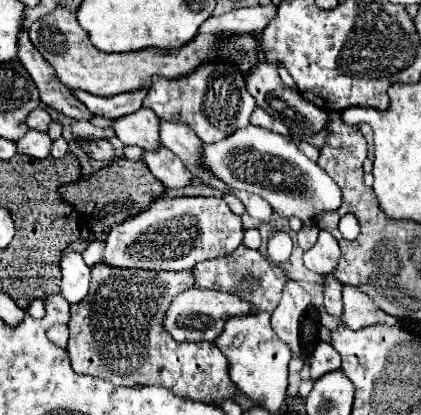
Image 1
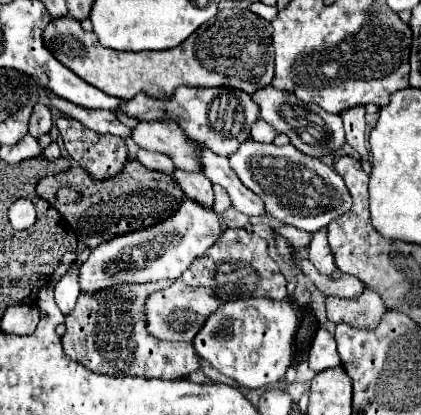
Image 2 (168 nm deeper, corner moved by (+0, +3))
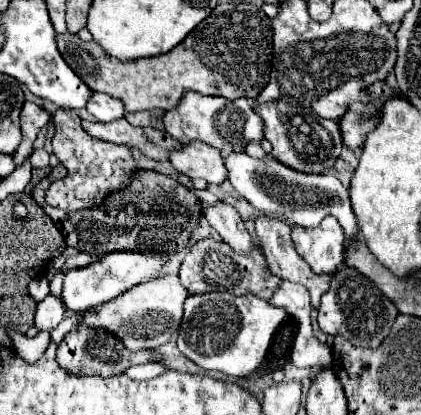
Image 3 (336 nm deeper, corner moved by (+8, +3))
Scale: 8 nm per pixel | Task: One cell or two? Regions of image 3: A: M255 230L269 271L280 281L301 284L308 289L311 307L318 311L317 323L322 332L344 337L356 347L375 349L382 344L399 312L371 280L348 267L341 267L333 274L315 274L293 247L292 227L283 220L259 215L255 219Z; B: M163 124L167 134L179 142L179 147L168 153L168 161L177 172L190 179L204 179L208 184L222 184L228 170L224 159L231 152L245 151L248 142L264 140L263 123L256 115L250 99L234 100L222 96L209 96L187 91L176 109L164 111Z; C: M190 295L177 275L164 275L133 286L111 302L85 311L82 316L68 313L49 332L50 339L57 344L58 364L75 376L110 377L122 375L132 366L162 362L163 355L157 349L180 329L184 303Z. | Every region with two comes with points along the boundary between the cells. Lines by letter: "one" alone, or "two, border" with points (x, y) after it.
A: two, border (333, 274), (328, 288), (320, 296), (318, 308)
B: two, border (180, 144), (191, 139), (199, 139), (215, 147), (223, 159)
C: two, border (59, 344), (77, 324), (84, 323), (113, 333), (129, 349), (156, 349)

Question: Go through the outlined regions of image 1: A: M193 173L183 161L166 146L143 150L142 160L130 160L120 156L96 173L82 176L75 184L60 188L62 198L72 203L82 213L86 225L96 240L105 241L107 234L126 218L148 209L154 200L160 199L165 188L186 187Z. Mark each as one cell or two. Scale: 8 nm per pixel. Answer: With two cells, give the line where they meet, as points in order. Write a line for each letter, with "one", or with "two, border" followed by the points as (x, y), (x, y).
A: two, border (142, 159), (149, 171), (165, 187)

